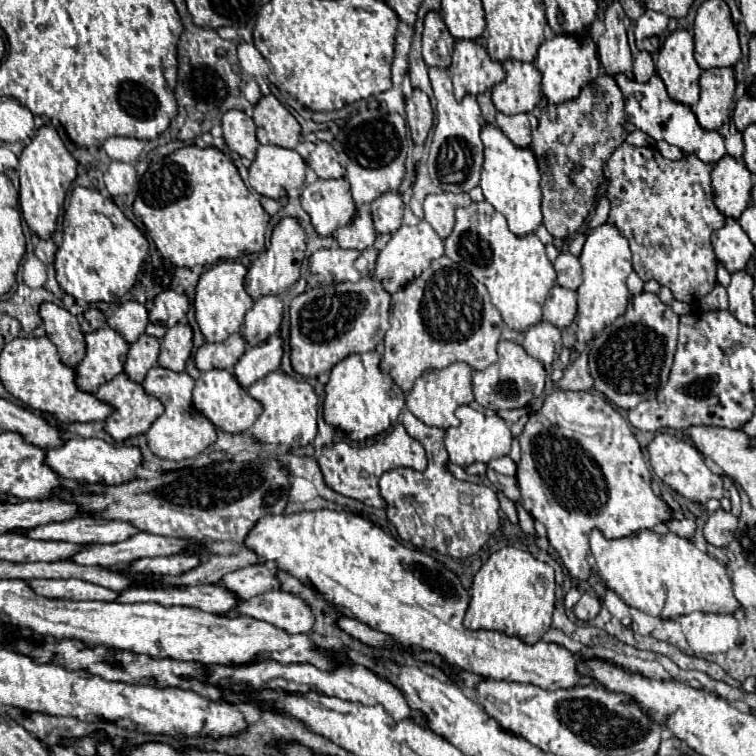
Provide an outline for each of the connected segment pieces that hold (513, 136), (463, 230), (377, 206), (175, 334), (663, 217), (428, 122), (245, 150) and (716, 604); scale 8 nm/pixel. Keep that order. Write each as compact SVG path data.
M497 113L497 127L513 141L513 145L521 149L531 147L531 141L533 141L531 113L519 113L519 115Z
M487 201L471 203L469 207L457 209L455 229L445 239L445 255L449 259L457 261L459 265L465 265L473 273L473 277L477 277L487 287L487 291L491 295L491 303L501 313L507 329L517 331L517 333L525 333L533 325L543 321L543 305L545 305L547 293L557 283L557 275L555 275L553 263L545 255L545 245L535 235L531 235L531 237L517 237L517 235L513 235L509 231L509 227L507 227L505 217L501 213L497 213Z
M385 193L371 203L371 215L377 233L395 233L401 227L403 219L403 201L399 193Z
M177 323L175 327L167 329L165 337L159 341L161 343L161 351L159 351L159 365L171 371L183 371L185 363L191 357L191 337L193 331L189 325Z
M627 143L619 145L605 165L605 177L609 181L607 199L611 201L607 223L613 223L629 241L633 271L641 281L655 279L659 285L669 287L673 297L683 303L697 303L717 285L717 257L711 247L711 233L725 225L725 215L721 215L711 201L711 171L713 165L703 163L697 155L669 161L653 147L633 147Z
M415 89L413 97L405 103L405 111L407 111L407 125L413 141L425 143L429 129L433 125L433 109L431 109L429 97L423 91Z
M227 111L221 121L223 127L223 137L229 145L231 151L239 153L241 157L253 161L255 159L255 149L259 145L255 137L255 123L251 117L247 117L243 111Z
M593 531L591 553L595 557L595 569L605 585L629 607L647 615L661 619L681 617L695 611L735 615L741 609L739 601L733 597L725 565L675 533L657 535L653 531L639 531L623 539L605 539L599 531Z

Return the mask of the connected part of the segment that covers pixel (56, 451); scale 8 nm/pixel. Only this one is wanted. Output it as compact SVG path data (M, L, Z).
M69 437L59 447L45 451L45 465L49 465L49 469L53 469L63 479L119 485L135 477L135 469L141 465L141 451L137 447L127 447L127 445L109 445L103 439L95 437L91 439Z

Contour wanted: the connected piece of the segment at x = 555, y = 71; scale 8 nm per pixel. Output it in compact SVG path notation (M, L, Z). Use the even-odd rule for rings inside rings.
M555 35L553 39L541 43L535 67L541 71L541 89L549 105L561 105L579 97L581 89L595 81L599 75L599 59L597 59L597 45L591 41L589 35L573 37L573 35Z

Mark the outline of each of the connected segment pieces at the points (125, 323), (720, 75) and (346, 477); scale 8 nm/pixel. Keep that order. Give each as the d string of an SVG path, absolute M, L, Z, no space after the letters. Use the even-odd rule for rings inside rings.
M129 301L123 303L117 313L113 313L107 319L107 325L111 329L115 329L127 343L135 343L139 339L139 335L145 333L145 327L149 323L149 315L145 305L137 303L137 301Z
M729 67L707 69L699 79L701 97L693 107L699 125L707 131L717 131L721 125L729 123L733 113L733 93L735 77Z
M397 425L391 433L387 433L387 437L375 441L371 447L351 447L343 441L335 443L331 447L325 447L319 451L317 461L325 475L327 487L331 487L333 491L337 491L345 497L371 505L371 507L385 507L385 501L381 499L379 487L377 487L381 473L385 473L389 469L397 469L397 467L409 467L415 471L423 471L427 467L423 445L419 441L415 441L413 437L409 437L403 425ZM361 473L367 473L367 475L361 475Z

